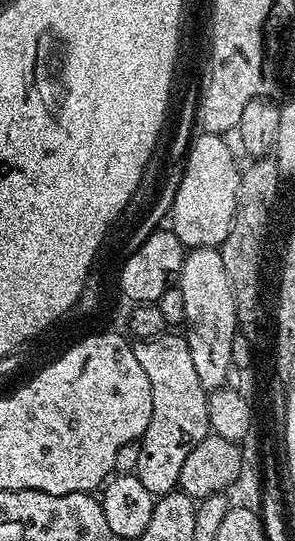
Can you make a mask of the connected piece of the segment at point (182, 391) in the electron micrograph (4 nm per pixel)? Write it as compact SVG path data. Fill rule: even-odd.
M162 333L154 339L142 339L134 346L135 357L151 381L151 421L139 440L135 474L155 497L169 494L179 484L179 473L187 453L199 445L209 430L209 397L199 385L199 373L191 361L191 349L184 334Z

